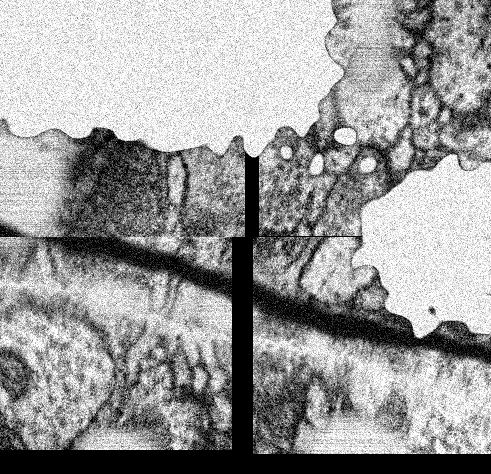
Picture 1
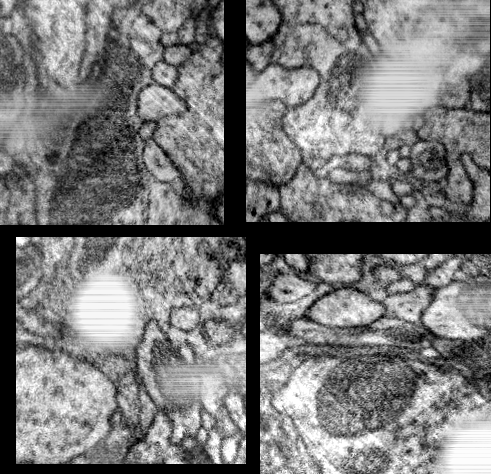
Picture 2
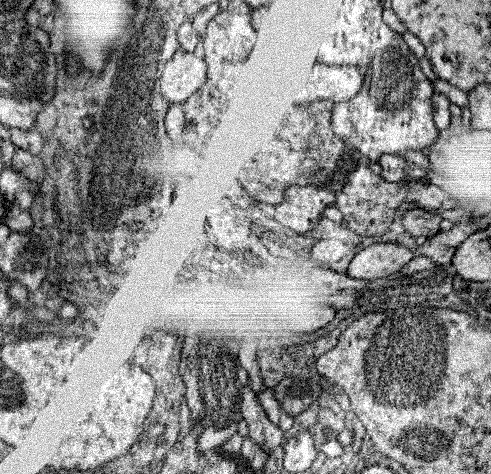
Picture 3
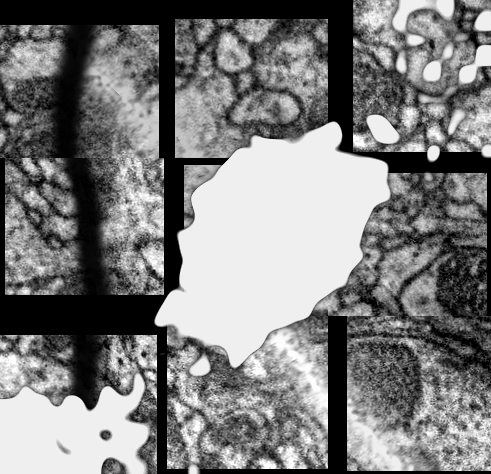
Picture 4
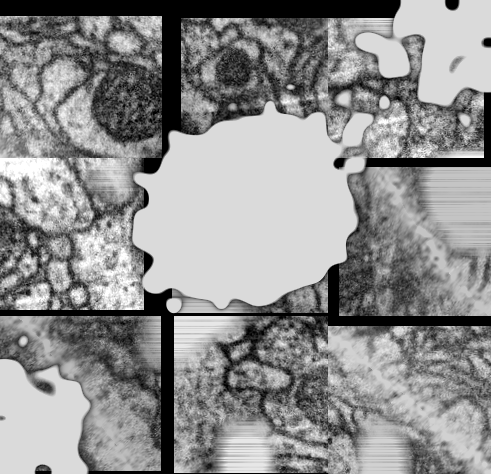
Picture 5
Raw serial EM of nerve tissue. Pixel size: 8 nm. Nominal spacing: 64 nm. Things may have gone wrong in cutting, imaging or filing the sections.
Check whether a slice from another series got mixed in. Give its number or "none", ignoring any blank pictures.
none

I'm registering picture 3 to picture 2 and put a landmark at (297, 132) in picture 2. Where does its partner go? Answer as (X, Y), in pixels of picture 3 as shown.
(351, 135)

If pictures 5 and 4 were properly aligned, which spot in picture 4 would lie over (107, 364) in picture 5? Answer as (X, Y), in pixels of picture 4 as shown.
(477, 381)

